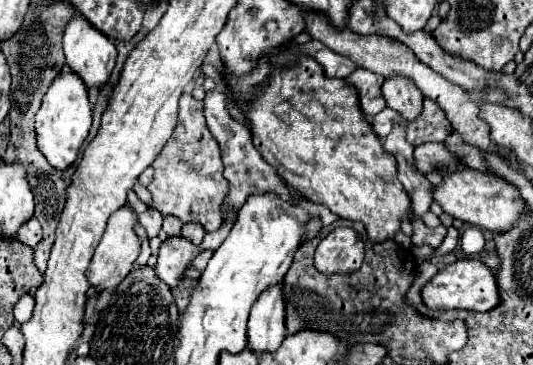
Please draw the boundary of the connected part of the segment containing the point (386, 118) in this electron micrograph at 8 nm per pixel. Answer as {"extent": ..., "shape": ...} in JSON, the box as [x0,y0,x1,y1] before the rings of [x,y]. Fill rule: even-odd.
{"extent":[368,107,404,139],"shape":[[[390,107],[382,109],[378,115],[374,115],[372,119],[368,119],[372,131],[376,131],[376,135],[378,135],[380,139],[384,139],[384,137],[392,131],[392,127],[394,127],[396,123],[400,123],[400,121],[404,121],[404,119],[402,119],[400,115],[396,115],[396,111],[392,111]]]}

